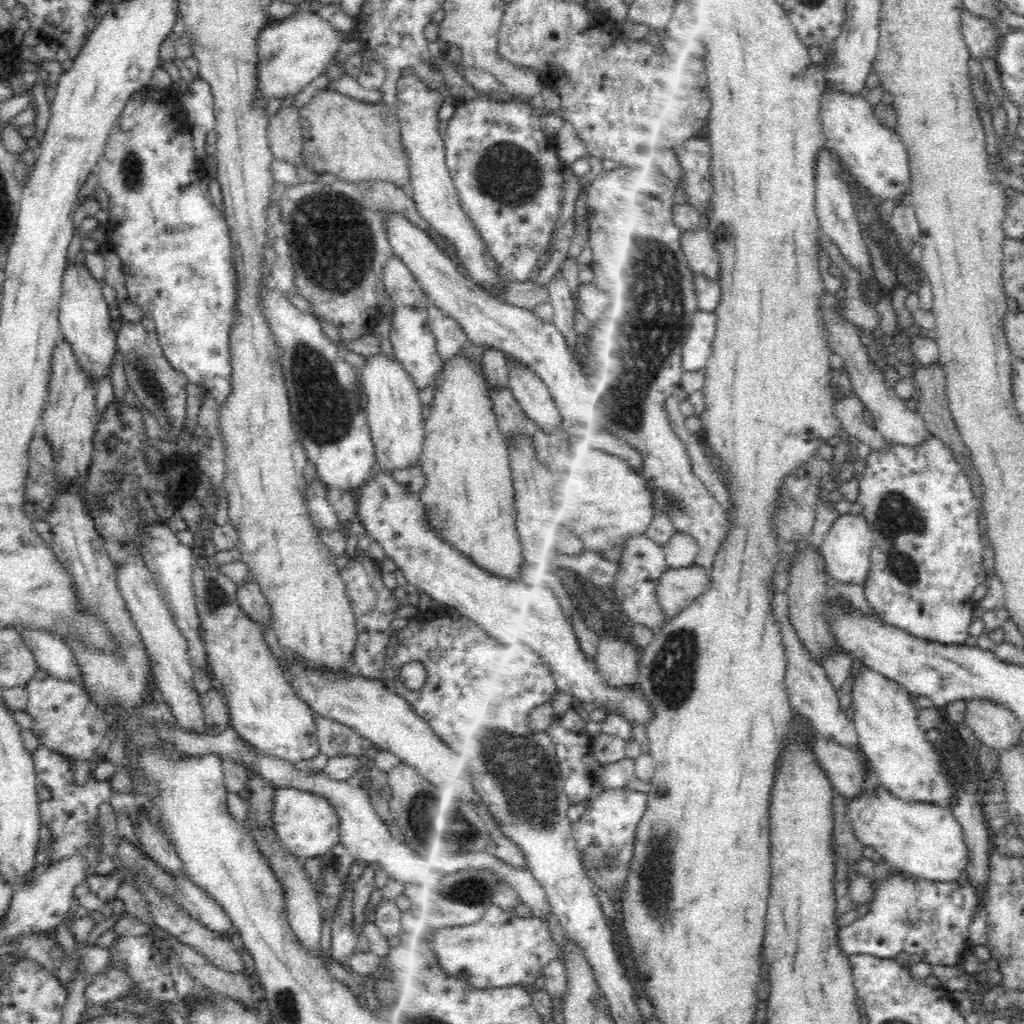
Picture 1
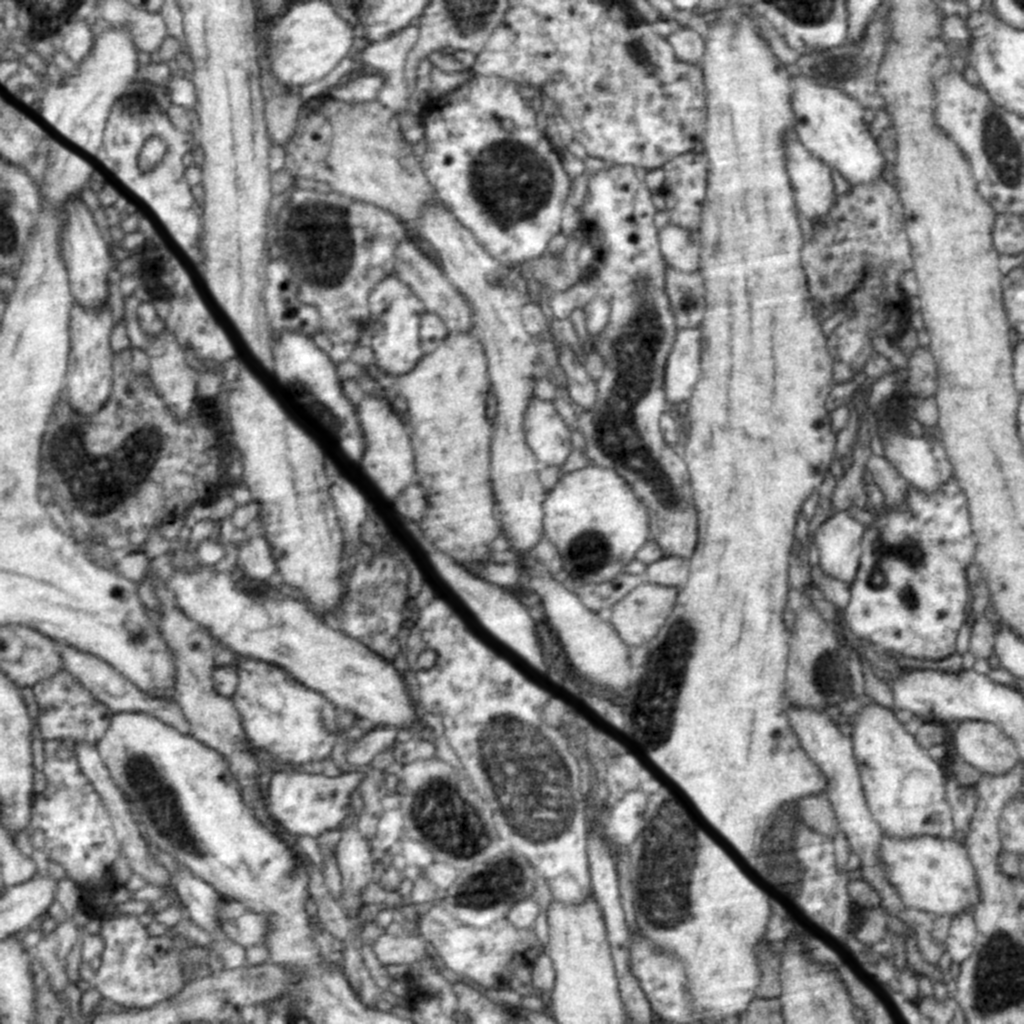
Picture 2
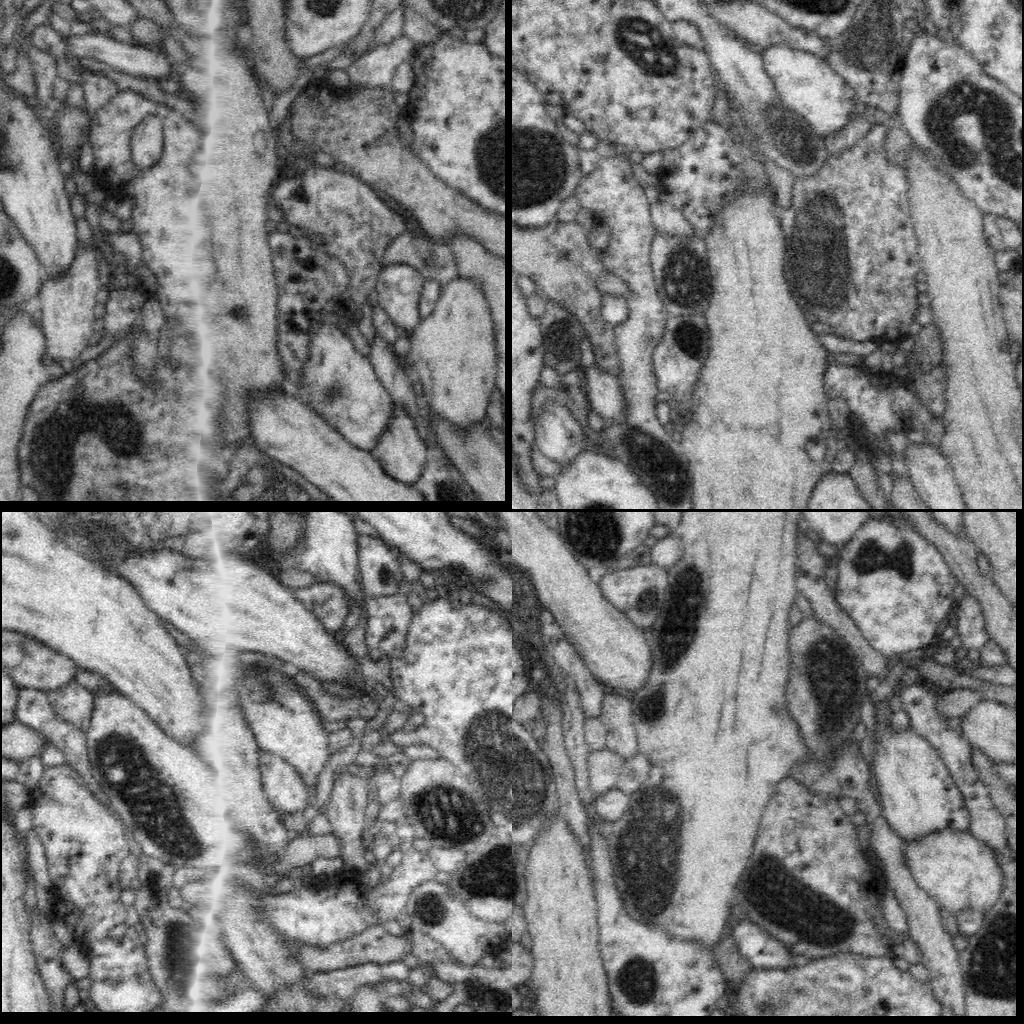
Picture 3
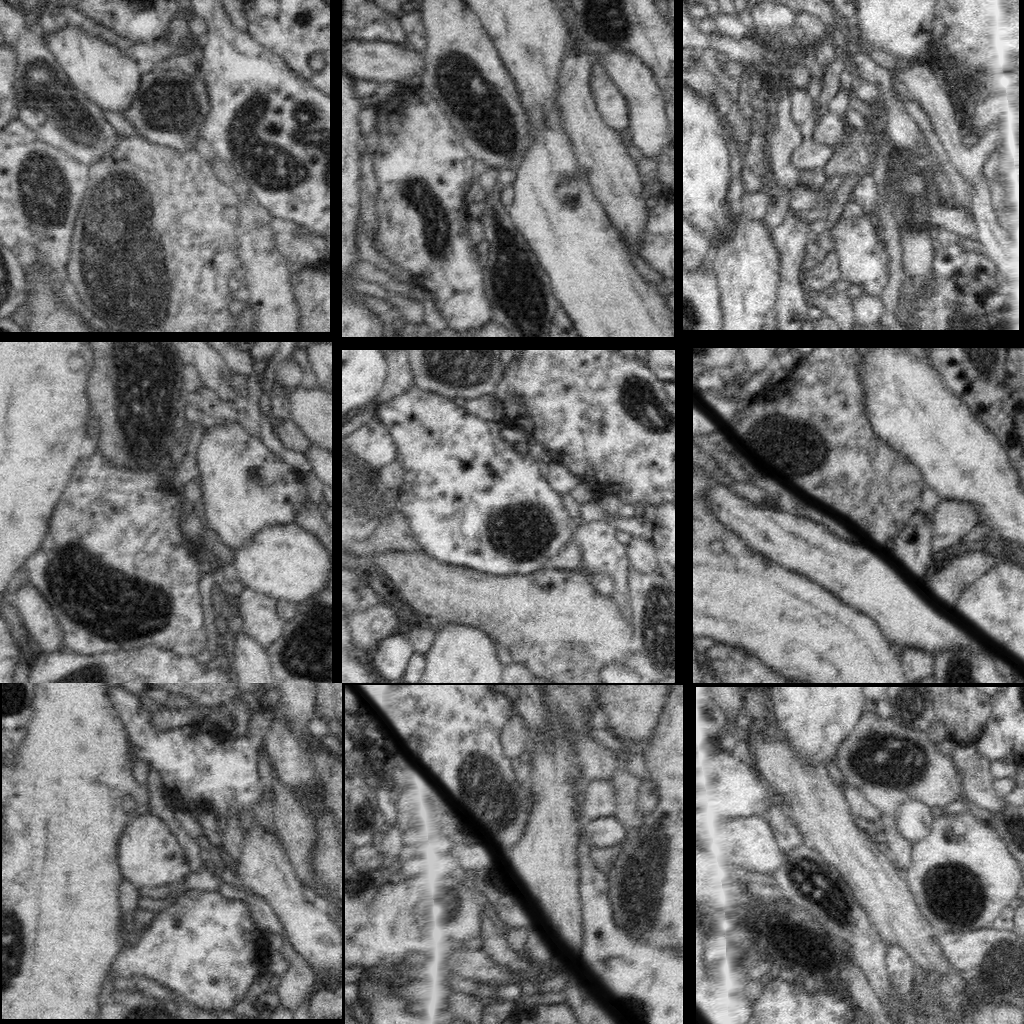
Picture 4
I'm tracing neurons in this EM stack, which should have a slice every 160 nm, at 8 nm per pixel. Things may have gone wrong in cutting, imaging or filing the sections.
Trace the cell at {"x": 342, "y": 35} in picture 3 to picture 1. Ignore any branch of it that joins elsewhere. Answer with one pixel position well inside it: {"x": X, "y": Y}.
{"x": 292, "y": 56}

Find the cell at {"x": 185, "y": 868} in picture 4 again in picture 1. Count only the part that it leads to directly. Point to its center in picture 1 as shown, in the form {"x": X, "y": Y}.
{"x": 846, "y": 553}

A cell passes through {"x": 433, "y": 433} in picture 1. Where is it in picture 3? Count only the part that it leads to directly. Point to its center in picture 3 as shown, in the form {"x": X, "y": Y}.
{"x": 455, "y": 350}

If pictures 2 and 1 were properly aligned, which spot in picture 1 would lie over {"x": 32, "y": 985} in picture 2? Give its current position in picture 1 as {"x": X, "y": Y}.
{"x": 27, "y": 996}

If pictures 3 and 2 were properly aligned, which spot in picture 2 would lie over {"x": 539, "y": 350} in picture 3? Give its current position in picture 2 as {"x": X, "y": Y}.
{"x": 532, "y": 371}

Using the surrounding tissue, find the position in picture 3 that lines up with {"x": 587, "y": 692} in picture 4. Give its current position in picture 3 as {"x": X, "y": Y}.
{"x": 586, "y": 669}

